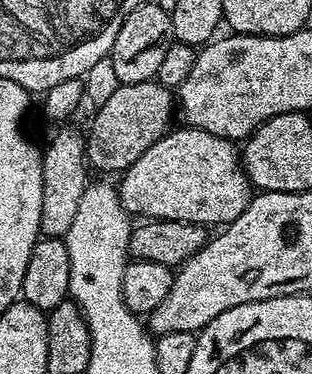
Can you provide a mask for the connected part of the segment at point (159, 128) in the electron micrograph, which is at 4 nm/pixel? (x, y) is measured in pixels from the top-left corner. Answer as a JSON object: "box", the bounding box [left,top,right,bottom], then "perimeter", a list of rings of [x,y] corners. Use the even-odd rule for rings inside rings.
{"box":[86,81,174,171],"perimeter":[[[155,81],[150,83],[121,83],[106,101],[95,108],[92,128],[86,131],[86,159],[100,171],[127,171],[150,145],[168,134],[173,126],[174,95],[167,87]]]}

